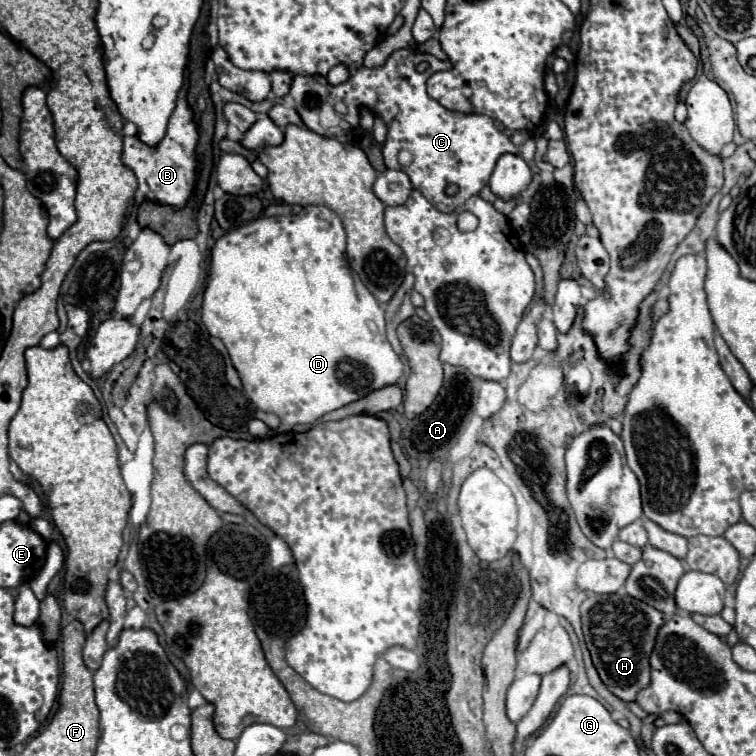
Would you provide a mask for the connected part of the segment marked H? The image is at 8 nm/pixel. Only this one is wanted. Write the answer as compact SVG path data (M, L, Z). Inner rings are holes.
M590 594L582 602L580 612L586 646L600 678L614 696L634 700L636 694L650 682L648 658L654 648L656 632L666 622L666 616L628 594Z

